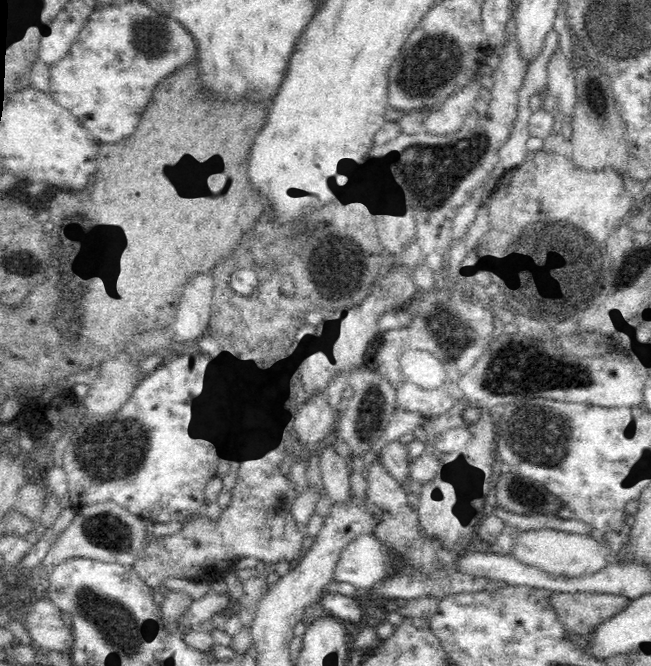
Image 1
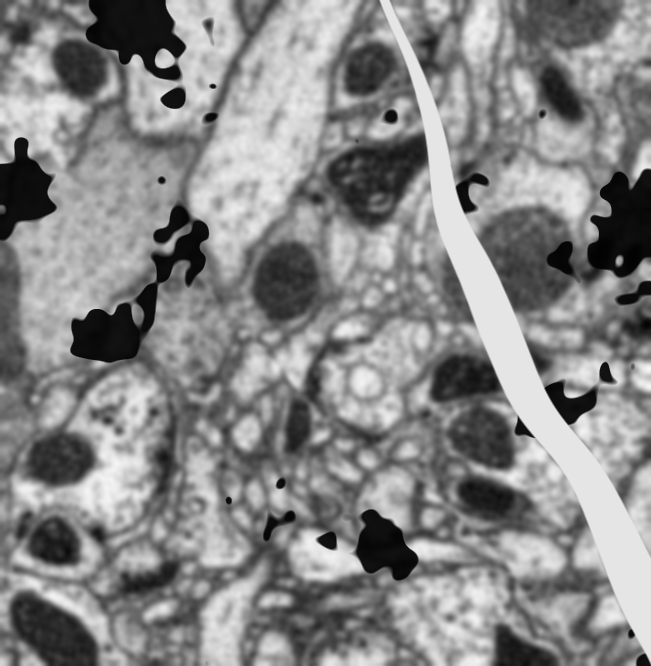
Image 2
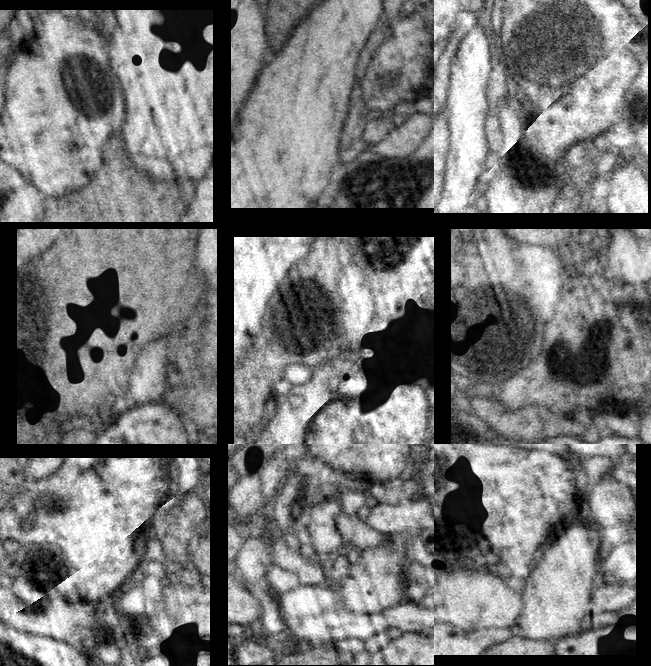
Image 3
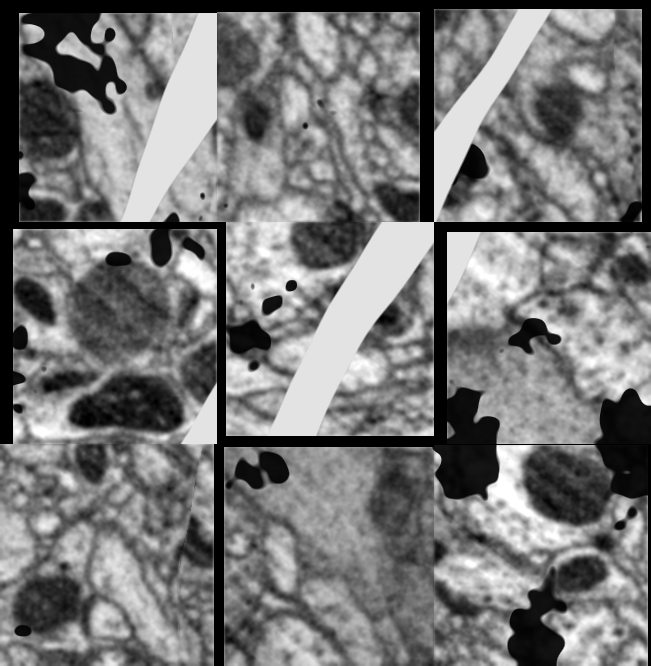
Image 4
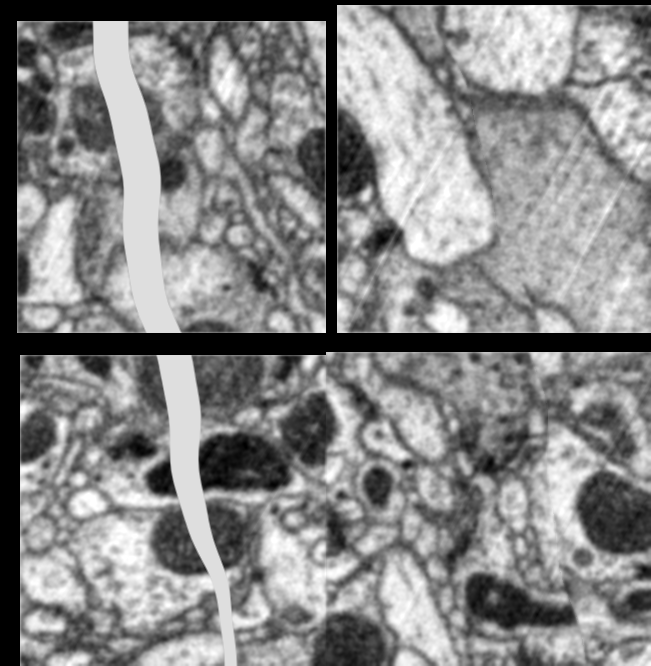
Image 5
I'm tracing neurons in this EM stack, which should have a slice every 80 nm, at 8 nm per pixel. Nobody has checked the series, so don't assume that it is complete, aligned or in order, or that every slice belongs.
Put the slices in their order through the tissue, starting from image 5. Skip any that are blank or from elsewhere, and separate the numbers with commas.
5, 4, 1, 2, 3

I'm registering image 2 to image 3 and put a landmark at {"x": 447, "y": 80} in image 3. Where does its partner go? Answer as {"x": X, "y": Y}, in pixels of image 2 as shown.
{"x": 456, "y": 53}

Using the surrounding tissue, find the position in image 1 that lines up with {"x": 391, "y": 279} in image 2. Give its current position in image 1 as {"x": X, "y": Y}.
{"x": 448, "y": 273}

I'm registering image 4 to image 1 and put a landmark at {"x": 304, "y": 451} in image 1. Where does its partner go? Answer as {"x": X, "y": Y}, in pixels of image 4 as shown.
{"x": 160, "y": 510}

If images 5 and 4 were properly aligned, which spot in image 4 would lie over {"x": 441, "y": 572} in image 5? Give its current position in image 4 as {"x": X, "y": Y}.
{"x": 151, "y": 530}

